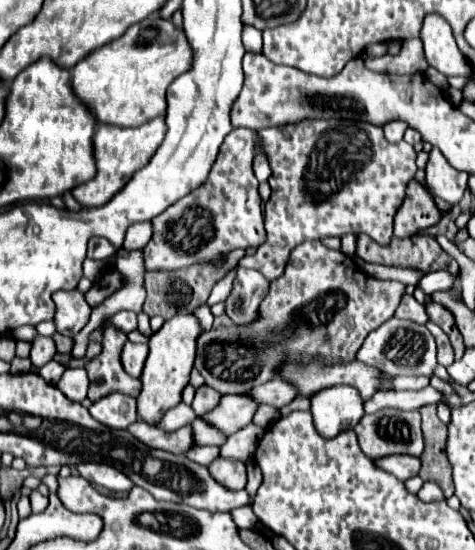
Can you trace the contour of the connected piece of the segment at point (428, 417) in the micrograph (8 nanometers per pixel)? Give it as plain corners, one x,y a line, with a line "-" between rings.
424,406
420,408
422,414
422,432
424,432
424,454
420,456
422,460
422,470
420,478
428,482
440,484
444,490
444,496
452,496
452,468
446,456
446,440
448,440
448,428
442,424
436,416
436,406

